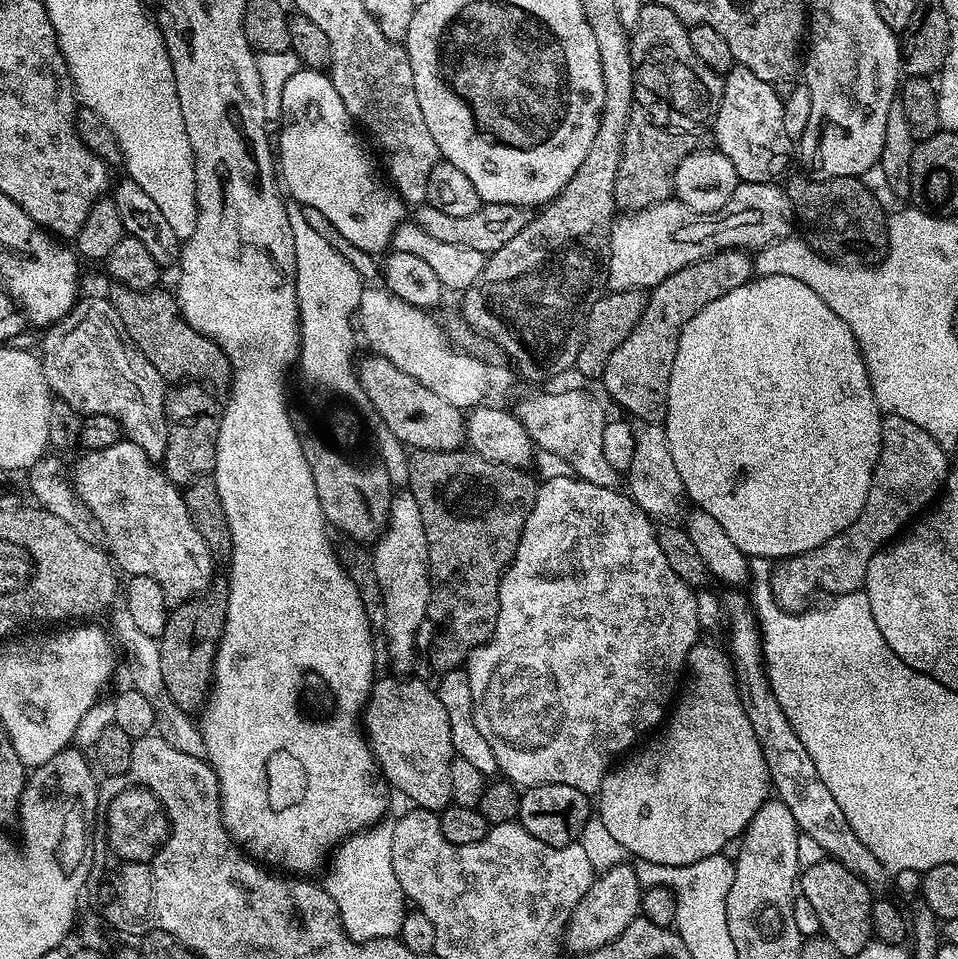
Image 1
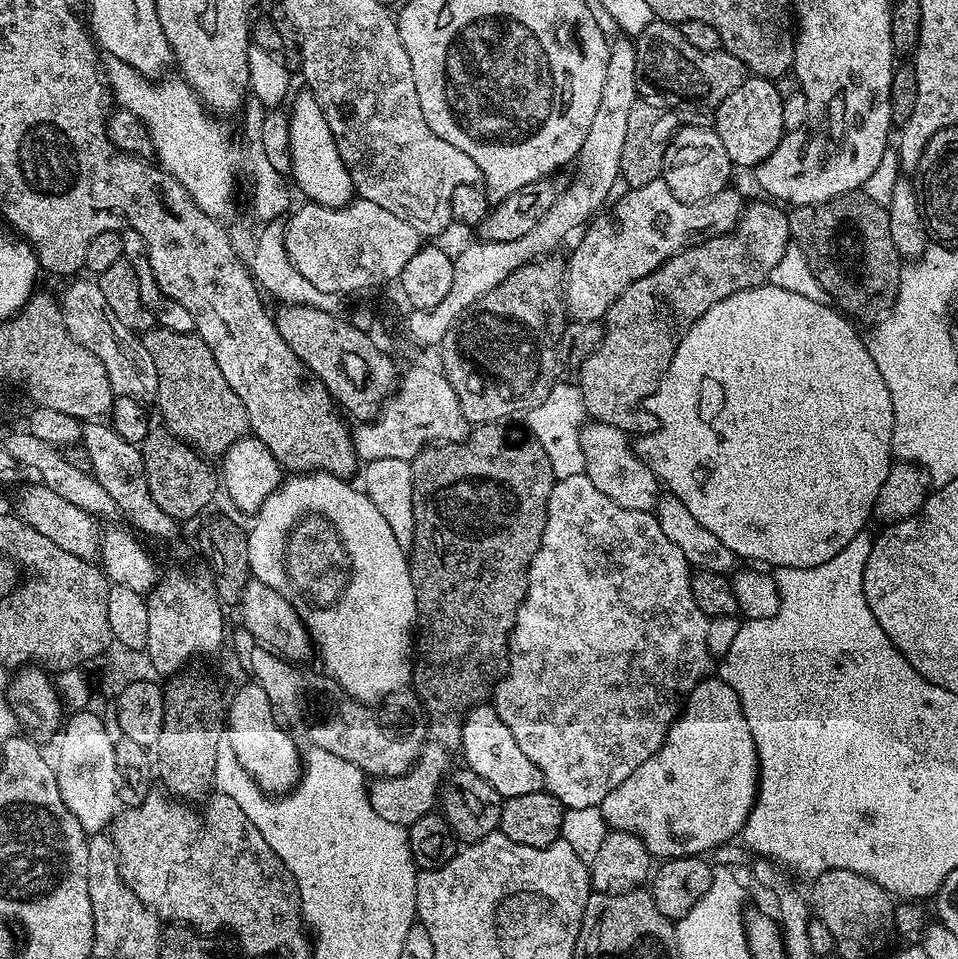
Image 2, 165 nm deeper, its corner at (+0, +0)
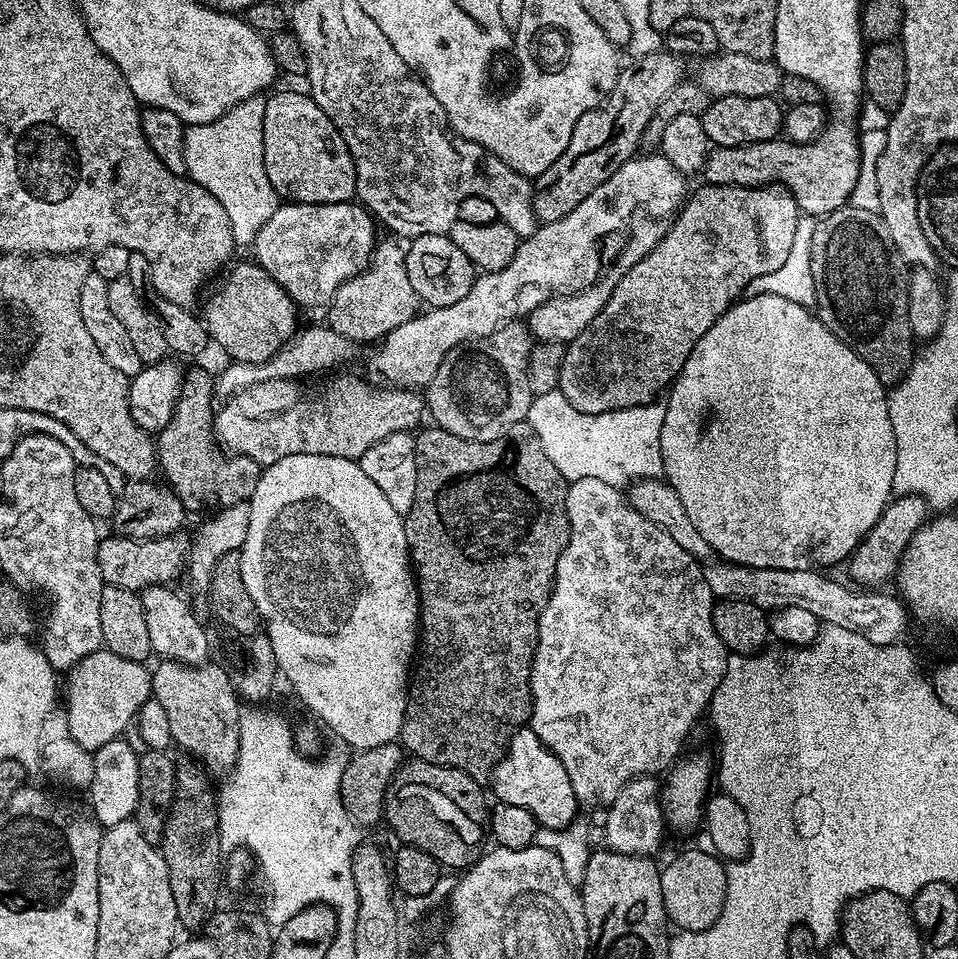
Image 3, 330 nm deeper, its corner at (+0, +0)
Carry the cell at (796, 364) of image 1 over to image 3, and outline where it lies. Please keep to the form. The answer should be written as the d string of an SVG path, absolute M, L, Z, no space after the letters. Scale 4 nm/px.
M758 294L757 296L745 295L736 301L732 307L727 308L723 314L702 334L700 341L694 346L690 358L682 366L682 370L676 375L676 379L670 385L670 391L667 393L668 400L664 404L666 410L666 422L662 422L662 462L664 463L663 479L667 480L668 485L678 494L682 501L682 506L686 509L686 515L690 522L694 522L694 527L706 542L710 542L713 553L721 561L730 564L741 564L751 568L814 568L819 569L820 564L836 564L839 560L847 561L852 552L864 540L864 535L872 529L878 522L878 518L884 512L889 500L893 499L894 493L894 472L895 472L895 438L894 429L890 422L890 410L888 409L889 393L886 391L885 384L880 381L878 374L861 358L855 350L846 342L839 340L835 334L826 327L820 320L819 315L813 314L805 305L798 302L790 302L790 298L778 298L778 294Z

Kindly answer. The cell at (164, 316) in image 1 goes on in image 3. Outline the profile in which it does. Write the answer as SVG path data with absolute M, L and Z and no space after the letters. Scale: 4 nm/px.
M189 371L170 421L155 437L158 468L167 485L189 513L211 513L252 499L261 465L250 457L225 454L213 435L214 380L204 372Z

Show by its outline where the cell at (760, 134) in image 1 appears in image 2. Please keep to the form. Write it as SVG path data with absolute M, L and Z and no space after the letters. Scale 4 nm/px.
M749 75L714 110L714 131L718 138L722 138L722 146L726 146L726 154L731 158L737 169L755 169L778 146L778 142L784 137L784 123L782 122L782 106L784 96L776 89L777 85L762 76Z

